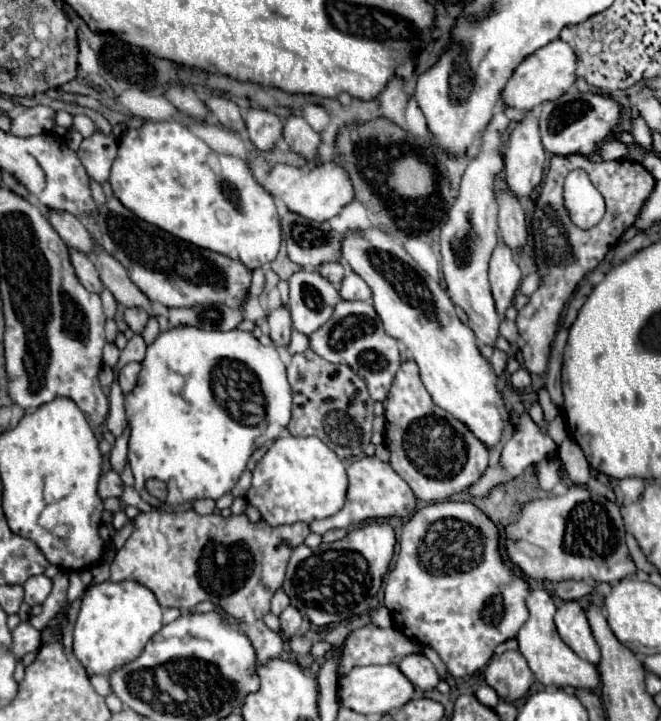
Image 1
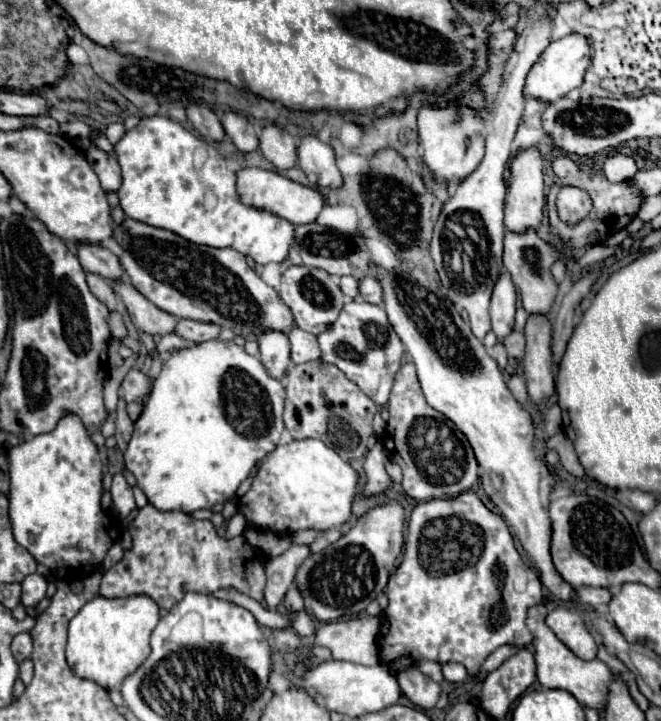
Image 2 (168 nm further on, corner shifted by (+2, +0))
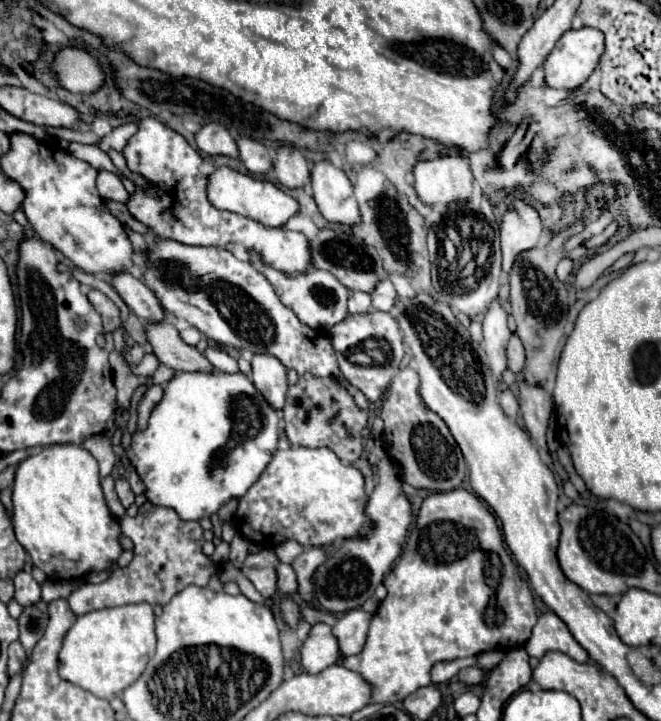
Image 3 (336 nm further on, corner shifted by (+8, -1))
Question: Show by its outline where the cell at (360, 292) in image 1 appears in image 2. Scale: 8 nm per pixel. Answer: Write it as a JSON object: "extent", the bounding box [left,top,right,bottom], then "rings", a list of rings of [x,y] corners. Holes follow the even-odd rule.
{"extent":[360,275,384,305],"rings":[[[372,275],[372,277],[364,277],[364,279],[360,281],[360,295],[362,295],[366,301],[374,303],[374,305],[382,305],[382,303],[384,303],[382,285],[380,285],[380,281],[378,281],[374,275]]]}

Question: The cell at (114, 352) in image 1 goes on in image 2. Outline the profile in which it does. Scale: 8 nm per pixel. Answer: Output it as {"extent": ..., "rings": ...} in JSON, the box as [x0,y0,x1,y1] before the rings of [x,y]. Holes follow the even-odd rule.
{"extent":[114,401,134,451],"rings":[[[124,401],[118,403],[118,421],[116,421],[116,435],[114,435],[116,441],[118,441],[120,451],[126,451],[126,445],[128,445],[128,441],[132,437],[132,427],[134,427],[134,423],[130,421],[124,405],[126,405]]]}

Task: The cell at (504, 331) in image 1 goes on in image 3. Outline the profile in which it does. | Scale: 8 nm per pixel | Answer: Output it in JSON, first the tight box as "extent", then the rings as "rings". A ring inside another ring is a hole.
{"extent":[508,334,526,374],"rings":[[[512,334],[510,344],[508,344],[508,368],[510,368],[514,374],[518,374],[518,372],[522,372],[524,362],[526,362],[526,354],[524,354],[522,342],[518,340],[516,334]]]}

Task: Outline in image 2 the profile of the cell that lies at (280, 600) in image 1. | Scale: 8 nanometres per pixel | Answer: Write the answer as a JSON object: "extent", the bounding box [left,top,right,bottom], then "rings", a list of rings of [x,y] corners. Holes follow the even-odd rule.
{"extent":[264,545,310,609],"rings":[[[292,545],[286,553],[278,557],[270,557],[264,567],[266,567],[266,589],[264,589],[264,599],[270,609],[278,609],[282,603],[288,587],[294,581],[294,575],[300,567],[300,563],[310,555],[308,547]]]}

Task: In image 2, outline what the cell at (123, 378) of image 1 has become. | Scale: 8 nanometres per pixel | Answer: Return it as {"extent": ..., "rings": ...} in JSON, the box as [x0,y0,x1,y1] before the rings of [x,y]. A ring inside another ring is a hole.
{"extent":[120,369,152,405],"rings":[[[130,369],[120,387],[120,393],[124,395],[126,401],[136,401],[142,405],[146,405],[150,391],[152,391],[152,379],[138,369]]]}

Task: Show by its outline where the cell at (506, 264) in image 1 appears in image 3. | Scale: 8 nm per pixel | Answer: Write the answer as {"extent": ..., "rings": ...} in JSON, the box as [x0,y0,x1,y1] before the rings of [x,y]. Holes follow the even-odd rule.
{"extent":[482,298,512,380],"rings":[[[494,298],[482,326],[484,326],[484,350],[488,354],[490,368],[492,368],[496,380],[500,380],[502,372],[506,370],[506,344],[512,336],[512,332],[508,330],[506,318],[508,318],[508,314],[506,314],[500,298]]]}

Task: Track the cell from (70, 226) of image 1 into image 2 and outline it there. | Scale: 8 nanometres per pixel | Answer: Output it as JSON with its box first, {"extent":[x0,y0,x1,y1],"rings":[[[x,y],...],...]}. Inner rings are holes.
{"extent":[76,245,126,281],"rings":[[[78,245],[76,255],[88,273],[96,273],[108,281],[118,281],[126,277],[120,259],[116,259],[116,255],[102,245]]]}

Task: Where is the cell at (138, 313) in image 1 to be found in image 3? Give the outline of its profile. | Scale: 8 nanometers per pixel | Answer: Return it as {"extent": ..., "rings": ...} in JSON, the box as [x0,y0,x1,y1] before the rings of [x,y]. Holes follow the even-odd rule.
{"extent":[152,364,174,386],"rings":[[[160,364],[160,366],[156,368],[156,372],[154,372],[152,380],[154,380],[156,384],[164,386],[164,384],[166,384],[166,382],[172,378],[172,374],[174,374],[174,370],[172,370],[172,368],[166,368],[166,364]]]}

